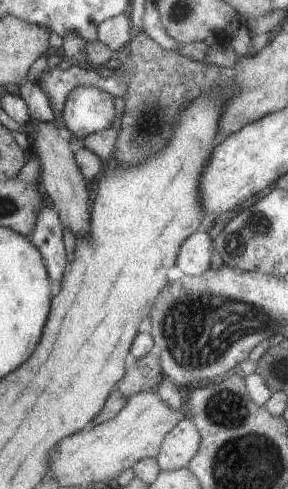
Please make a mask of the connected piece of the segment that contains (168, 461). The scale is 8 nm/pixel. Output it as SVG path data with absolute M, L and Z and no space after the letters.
M187 415L165 435L161 452L156 456L161 471L174 471L189 464L198 453L199 431Z

